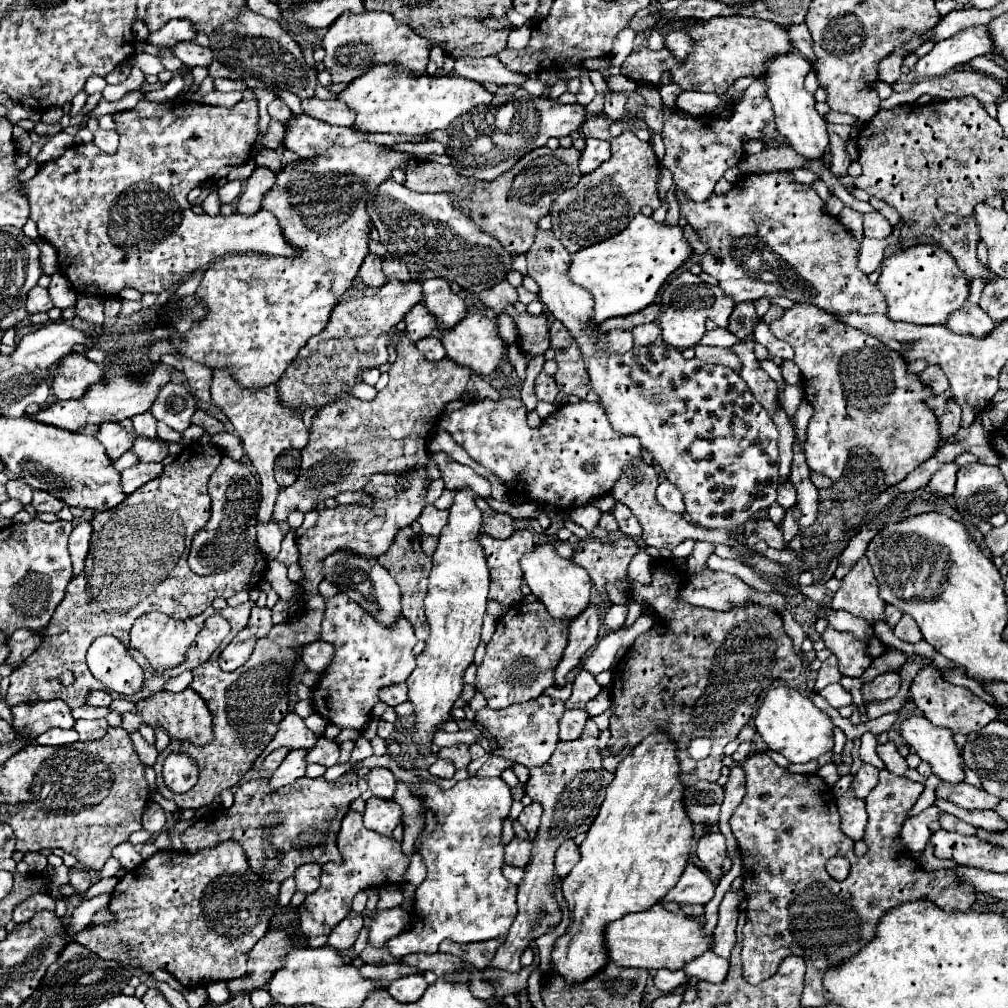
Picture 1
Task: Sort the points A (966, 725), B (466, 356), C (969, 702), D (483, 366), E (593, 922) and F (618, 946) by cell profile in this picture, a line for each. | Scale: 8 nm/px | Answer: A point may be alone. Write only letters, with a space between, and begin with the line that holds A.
A C
B D
E
F

